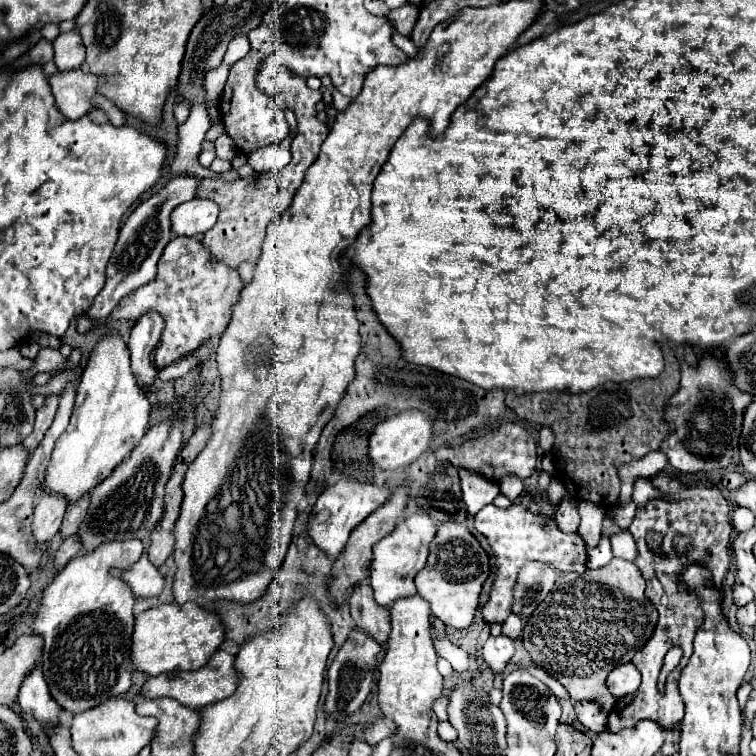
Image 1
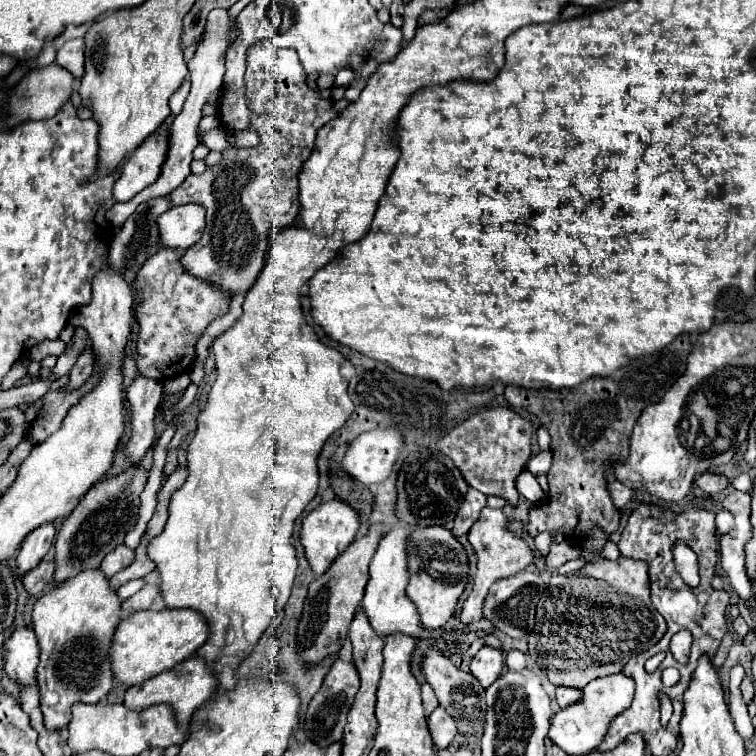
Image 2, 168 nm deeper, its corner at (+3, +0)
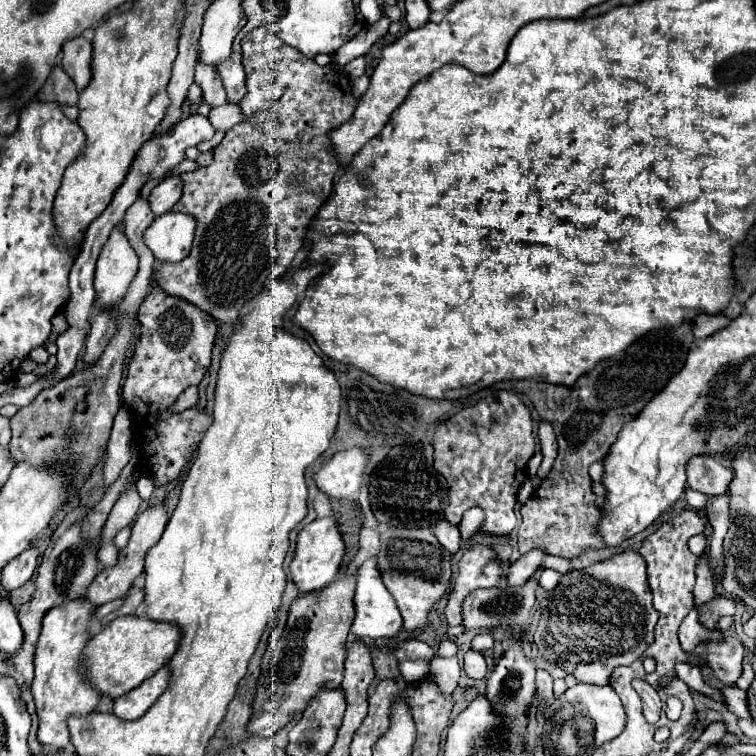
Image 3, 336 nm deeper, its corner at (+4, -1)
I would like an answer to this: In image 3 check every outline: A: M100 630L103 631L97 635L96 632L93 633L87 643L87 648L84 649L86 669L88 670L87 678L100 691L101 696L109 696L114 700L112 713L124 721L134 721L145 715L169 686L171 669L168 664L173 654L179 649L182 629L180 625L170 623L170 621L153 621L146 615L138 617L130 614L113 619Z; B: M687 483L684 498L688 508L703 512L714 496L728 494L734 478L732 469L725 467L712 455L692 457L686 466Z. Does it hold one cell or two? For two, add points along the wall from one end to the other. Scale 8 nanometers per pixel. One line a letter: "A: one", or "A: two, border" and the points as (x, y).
A: two, border (167, 666), (161, 666), (145, 680), (125, 691), (114, 700)
B: two, border (687, 488), (700, 491), (713, 496)

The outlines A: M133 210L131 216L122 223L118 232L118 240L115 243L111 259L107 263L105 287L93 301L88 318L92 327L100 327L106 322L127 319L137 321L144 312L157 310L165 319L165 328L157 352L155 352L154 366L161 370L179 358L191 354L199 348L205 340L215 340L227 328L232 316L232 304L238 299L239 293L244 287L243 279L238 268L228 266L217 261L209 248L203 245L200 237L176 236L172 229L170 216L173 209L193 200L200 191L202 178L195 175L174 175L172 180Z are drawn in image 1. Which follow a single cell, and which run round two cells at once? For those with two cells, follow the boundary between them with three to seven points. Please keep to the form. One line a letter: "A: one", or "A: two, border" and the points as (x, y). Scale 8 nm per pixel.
A: two, border (176, 236), (162, 250), (157, 261), (157, 270), (154, 278), (126, 295), (97, 325)

